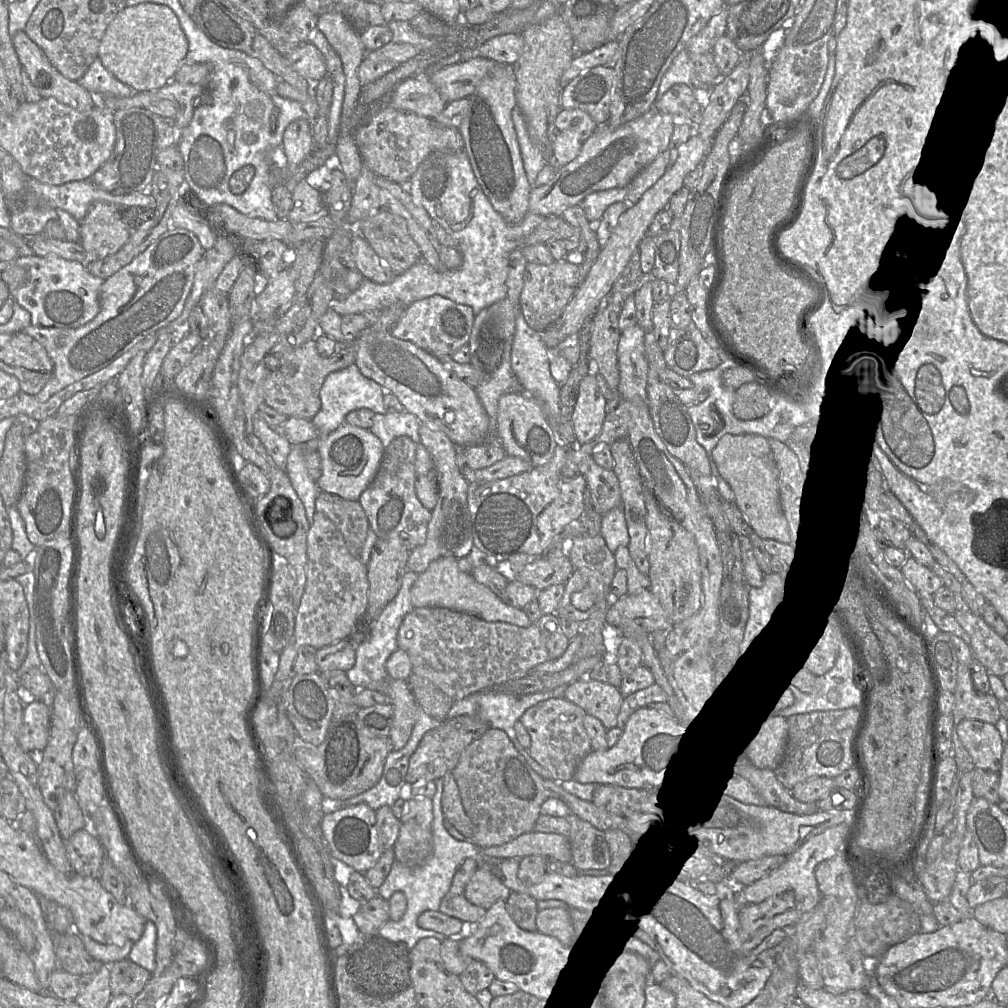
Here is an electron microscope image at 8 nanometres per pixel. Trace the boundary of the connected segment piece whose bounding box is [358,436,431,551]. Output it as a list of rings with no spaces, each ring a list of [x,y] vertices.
[[[408,436],[395,438],[385,448],[376,477],[358,500],[377,538],[399,541],[409,551],[425,543],[431,518],[431,511],[421,504],[415,491],[416,448],[417,444]]]

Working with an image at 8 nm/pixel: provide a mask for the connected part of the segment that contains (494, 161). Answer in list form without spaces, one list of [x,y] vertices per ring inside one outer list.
[[[501,63],[483,78],[468,97],[470,104],[459,131],[474,174],[494,209],[510,224],[517,224],[529,212],[531,185],[523,166],[512,111],[517,105],[513,66]]]

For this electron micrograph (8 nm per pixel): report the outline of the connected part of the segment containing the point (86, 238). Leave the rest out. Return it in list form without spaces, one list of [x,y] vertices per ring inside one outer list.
[[[97,202],[79,223],[80,244],[87,255],[87,264],[102,260],[118,252],[129,240],[131,232],[123,224],[117,205]]]

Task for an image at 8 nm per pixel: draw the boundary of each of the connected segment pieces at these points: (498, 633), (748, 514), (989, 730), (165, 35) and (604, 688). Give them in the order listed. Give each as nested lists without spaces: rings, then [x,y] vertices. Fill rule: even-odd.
[[[442,607],[414,608],[409,612],[399,627],[397,644],[409,655],[412,673],[428,679],[454,701],[507,681],[523,678],[537,665],[550,660],[538,625],[523,628],[506,622],[487,622],[479,617]]]
[[[726,434],[714,447],[712,454],[720,475],[735,495],[735,504],[753,531],[763,539],[793,541],[793,526],[782,510],[780,474],[768,439],[757,434]]]
[[[963,719],[957,726],[957,734],[975,768],[999,773],[1005,744],[995,725]]]
[[[141,3],[132,7],[126,6],[110,22],[101,39],[97,58],[120,82],[135,92],[144,92],[160,89],[172,81],[184,63],[187,52],[188,41],[176,14],[165,5]]]
[[[583,678],[569,684],[563,697],[599,719],[607,730],[618,727],[618,715],[625,699],[619,688]]]

